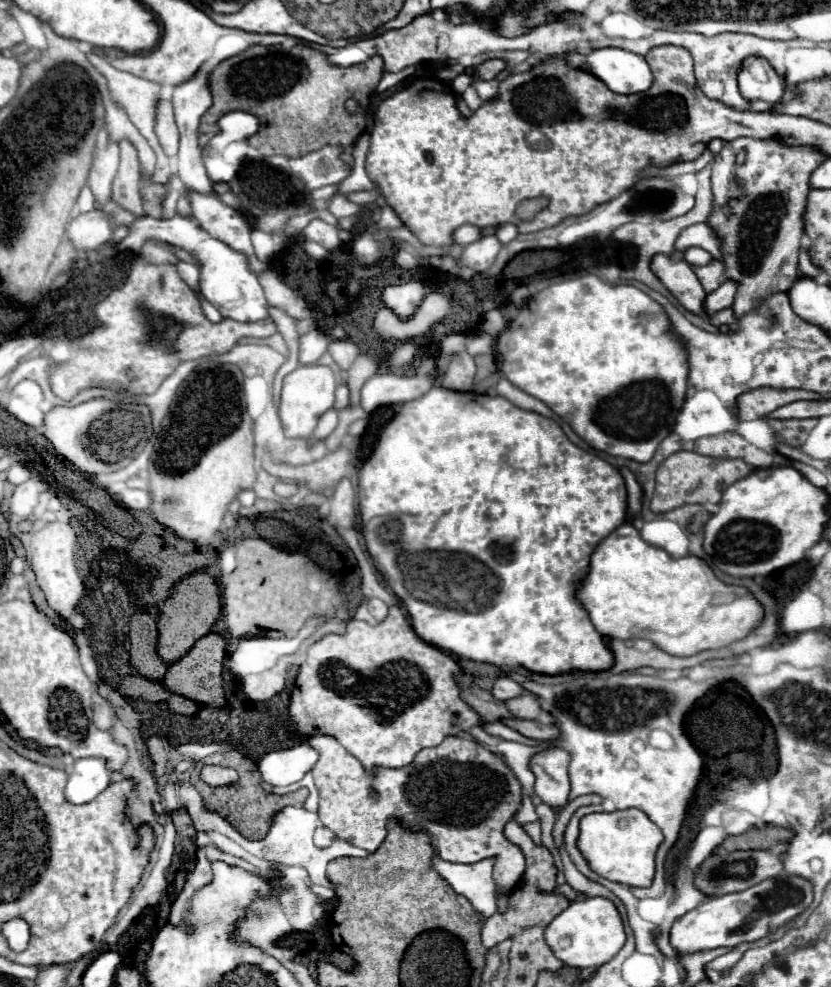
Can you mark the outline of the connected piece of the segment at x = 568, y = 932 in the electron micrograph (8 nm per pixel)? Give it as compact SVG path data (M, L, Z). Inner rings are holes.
M588 897L584 901L574 901L566 911L562 911L548 927L546 941L554 955L570 967L600 967L608 963L626 943L624 923L616 905L606 897Z

